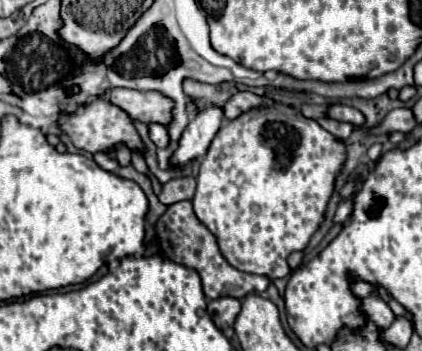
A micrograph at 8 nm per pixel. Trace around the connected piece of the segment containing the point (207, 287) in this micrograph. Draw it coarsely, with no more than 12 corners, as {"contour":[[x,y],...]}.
{"contour":[[191,201],[155,225],[163,253],[203,281],[207,299],[263,293],[267,277],[237,271]]}

